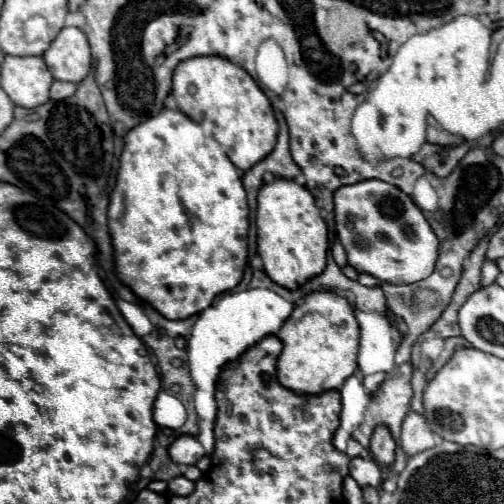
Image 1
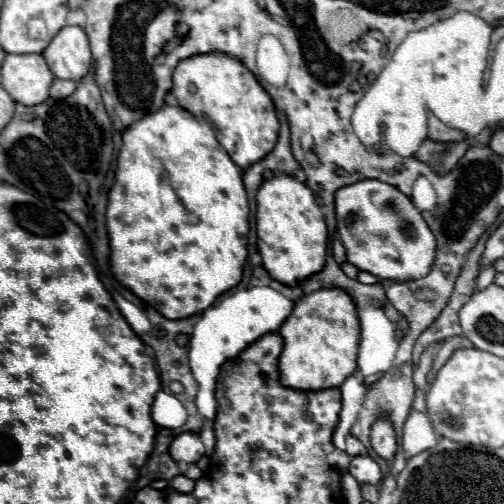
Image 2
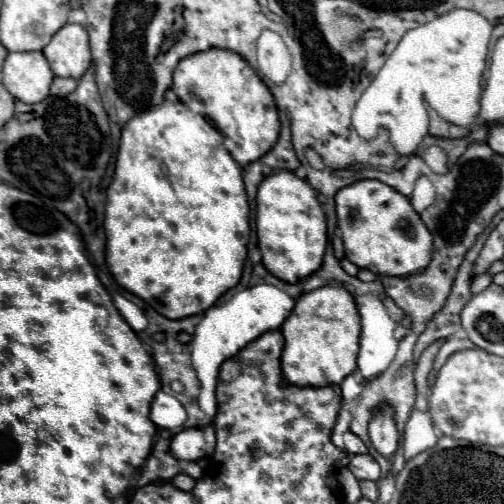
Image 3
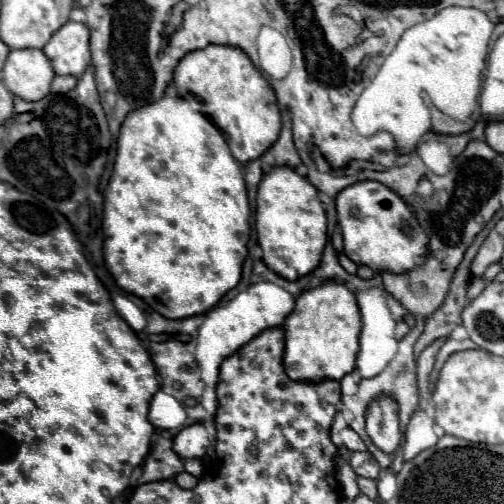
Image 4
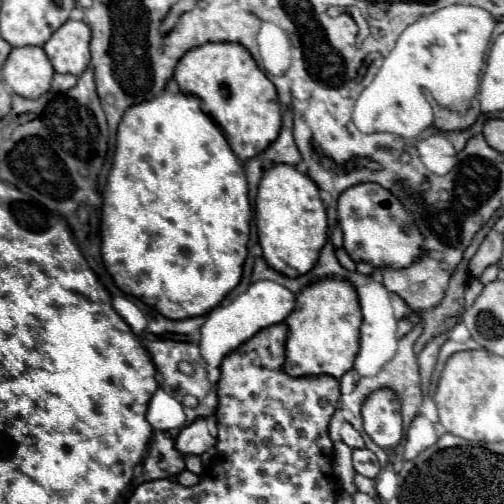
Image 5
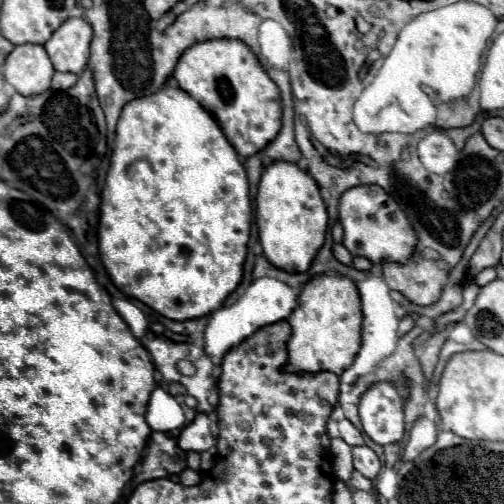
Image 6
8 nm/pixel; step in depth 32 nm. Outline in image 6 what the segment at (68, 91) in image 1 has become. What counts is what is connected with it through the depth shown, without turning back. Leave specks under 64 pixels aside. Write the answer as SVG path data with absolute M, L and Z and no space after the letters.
M56 72L52 78L52 90L68 90L72 88L72 84L76 84L78 76L70 74L70 72Z

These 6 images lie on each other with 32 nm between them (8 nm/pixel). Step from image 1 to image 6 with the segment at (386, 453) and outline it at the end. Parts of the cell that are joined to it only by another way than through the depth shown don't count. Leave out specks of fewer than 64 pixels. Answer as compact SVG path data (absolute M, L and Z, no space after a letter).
M388 382L368 388L360 400L364 432L380 446L400 442L404 436L404 402Z

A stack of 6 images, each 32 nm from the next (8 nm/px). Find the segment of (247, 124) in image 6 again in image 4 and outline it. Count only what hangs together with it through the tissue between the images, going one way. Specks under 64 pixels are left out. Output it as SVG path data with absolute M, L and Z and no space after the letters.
M212 44L186 54L174 70L174 86L180 98L194 102L198 112L218 126L232 156L240 164L260 158L278 140L280 110L276 96L242 50Z

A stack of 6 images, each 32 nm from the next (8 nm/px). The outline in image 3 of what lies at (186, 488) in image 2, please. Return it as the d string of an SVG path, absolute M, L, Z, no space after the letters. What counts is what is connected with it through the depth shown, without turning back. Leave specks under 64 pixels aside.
M178 474L178 476L174 476L170 482L172 482L176 488L184 490L184 492L190 492L190 490L194 488L194 484L196 484L196 480L190 478L188 474Z

